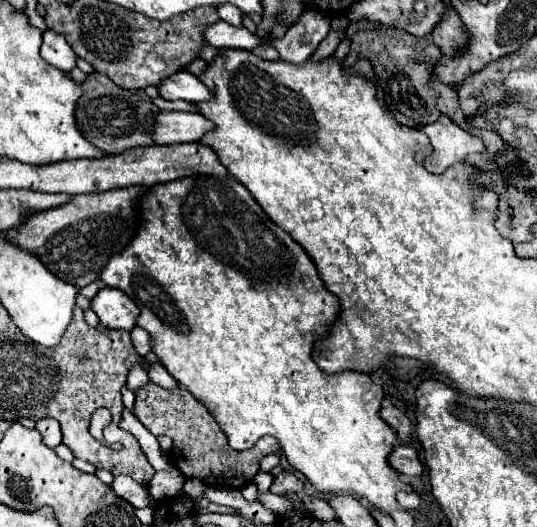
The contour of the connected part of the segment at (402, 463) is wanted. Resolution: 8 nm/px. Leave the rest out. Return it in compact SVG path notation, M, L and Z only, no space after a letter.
M396 445L388 459L390 459L392 467L394 467L398 473L402 473L402 475L420 477L422 471L424 471L424 467L422 467L422 463L420 463L420 459L418 459L416 449L410 447L410 445Z

